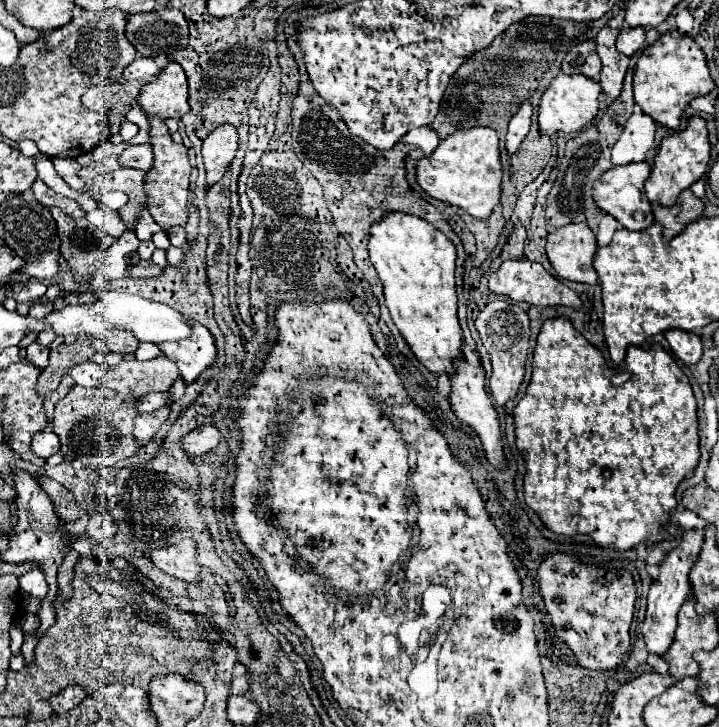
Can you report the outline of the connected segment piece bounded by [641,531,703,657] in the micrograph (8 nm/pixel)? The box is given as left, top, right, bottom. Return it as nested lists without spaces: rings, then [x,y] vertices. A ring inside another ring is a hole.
[[[687,531],[683,533],[683,543],[675,547],[659,565],[659,577],[653,581],[649,595],[647,595],[647,615],[643,621],[643,637],[647,643],[647,651],[653,655],[663,657],[675,641],[675,627],[677,627],[677,611],[691,595],[693,585],[689,581],[689,571],[699,559],[699,551],[703,545],[703,531]]]

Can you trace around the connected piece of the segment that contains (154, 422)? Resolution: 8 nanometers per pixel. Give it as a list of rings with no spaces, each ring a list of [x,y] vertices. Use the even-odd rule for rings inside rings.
[[[161,407],[161,409],[153,411],[153,413],[143,413],[143,415],[139,415],[139,419],[135,419],[135,431],[133,431],[135,439],[137,439],[137,441],[143,441],[143,443],[151,441],[151,439],[155,437],[155,433],[157,433],[157,431],[163,427],[163,423],[167,421],[169,413],[171,413],[171,407]]]

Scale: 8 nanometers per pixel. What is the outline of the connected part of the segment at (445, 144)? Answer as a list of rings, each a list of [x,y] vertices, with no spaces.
[[[489,127],[455,131],[439,143],[431,157],[417,161],[417,183],[423,191],[427,191],[433,199],[463,209],[475,219],[489,219],[493,209],[499,205],[501,177],[503,169],[499,159],[499,139]]]

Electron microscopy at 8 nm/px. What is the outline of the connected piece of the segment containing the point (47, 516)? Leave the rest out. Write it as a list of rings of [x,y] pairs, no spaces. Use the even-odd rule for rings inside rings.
[[[17,471],[15,473],[15,489],[17,489],[17,516],[18,521],[13,527],[13,537],[9,538],[8,549],[1,555],[3,561],[10,563],[37,563],[39,569],[45,573],[45,579],[49,583],[49,593],[43,597],[41,609],[39,609],[39,619],[41,619],[41,629],[39,635],[43,635],[47,631],[47,627],[51,627],[51,623],[55,621],[55,609],[51,607],[55,593],[57,593],[57,573],[59,567],[63,563],[63,559],[67,557],[67,553],[73,549],[71,545],[75,543],[75,535],[69,533],[67,529],[61,529],[61,522],[55,513],[55,505],[49,499],[49,495],[43,491],[43,487],[39,485],[37,479],[33,479],[29,473],[25,471]]]

